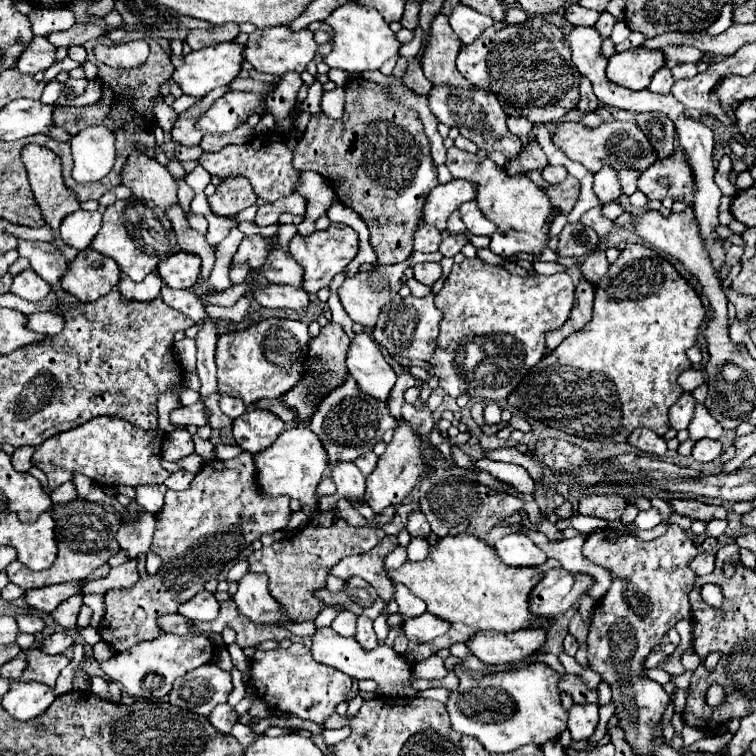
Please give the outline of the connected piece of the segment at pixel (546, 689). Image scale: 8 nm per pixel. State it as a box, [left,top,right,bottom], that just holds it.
[446,664,568,754]

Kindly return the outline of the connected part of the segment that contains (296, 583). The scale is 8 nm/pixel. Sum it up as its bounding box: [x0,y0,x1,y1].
[250,512,384,622]

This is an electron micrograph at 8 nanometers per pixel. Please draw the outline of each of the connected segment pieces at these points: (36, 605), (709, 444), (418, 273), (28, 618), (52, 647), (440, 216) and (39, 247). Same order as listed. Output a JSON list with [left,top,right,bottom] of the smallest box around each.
[[26,582,84,614],[692,440,722,462],[414,262,442,286],[16,614,44,634],[42,632,74,654],[424,180,478,230],[18,240,70,286]]

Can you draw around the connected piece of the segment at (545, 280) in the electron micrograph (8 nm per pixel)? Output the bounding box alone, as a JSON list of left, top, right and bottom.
[430,258,574,400]

